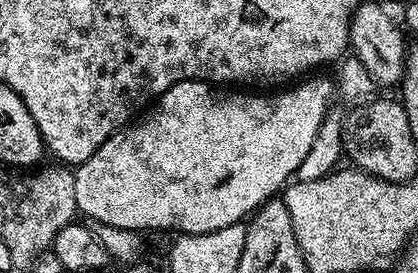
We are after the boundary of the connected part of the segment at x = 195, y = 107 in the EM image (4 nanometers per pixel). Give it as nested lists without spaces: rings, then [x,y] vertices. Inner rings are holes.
[[[315,74],[302,82],[292,83],[282,90],[272,91],[275,92],[272,96],[258,96],[255,93],[258,91],[255,90],[228,90],[223,86],[206,84],[203,80],[182,80],[177,82],[169,91],[150,105],[149,111],[142,119],[114,132],[95,151],[93,158],[89,158],[74,169],[78,211],[84,217],[100,220],[101,222],[109,222],[109,226],[132,230],[168,228],[171,234],[186,234],[188,232],[201,234],[202,232],[221,230],[225,226],[233,226],[246,221],[254,213],[255,209],[260,208],[266,200],[270,200],[276,194],[282,193],[288,181],[298,173],[301,162],[305,162],[305,154],[309,154],[309,150],[313,146],[313,138],[317,138],[317,130],[321,130],[321,122],[332,107],[331,99],[337,96],[336,81],[334,79],[326,80],[325,77],[319,75],[323,74]]]

